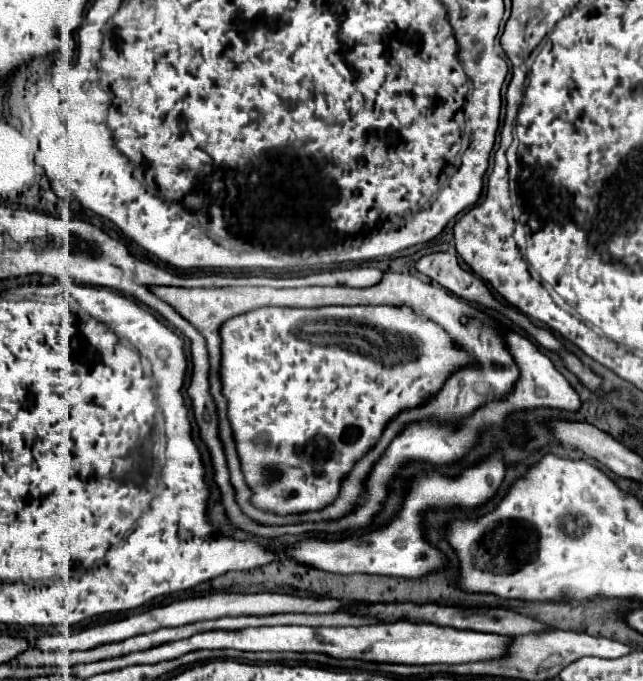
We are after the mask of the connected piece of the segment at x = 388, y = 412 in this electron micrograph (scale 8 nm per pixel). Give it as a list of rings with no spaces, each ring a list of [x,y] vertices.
[[[364,306],[260,308],[260,310],[252,310],[244,316],[236,316],[232,320],[228,320],[222,326],[220,336],[222,336],[224,396],[228,398],[228,416],[232,422],[242,470],[254,490],[252,502],[258,508],[272,510],[276,514],[314,510],[324,504],[330,504],[336,498],[336,490],[338,490],[342,478],[352,470],[354,462],[358,458],[362,458],[376,444],[386,422],[392,416],[396,416],[400,410],[418,406],[418,404],[422,404],[422,400],[428,400],[430,396],[434,396],[436,388],[440,388],[440,384],[444,384],[444,376],[446,376],[448,368],[452,372],[452,364],[456,364],[456,352],[452,352],[452,348],[448,348],[448,336],[444,336],[444,332],[440,332],[440,328],[436,328],[436,324],[428,324],[428,320],[416,320],[416,316],[412,316],[412,312],[400,312],[400,308],[384,308],[384,306],[372,306],[372,308],[364,308]]]

